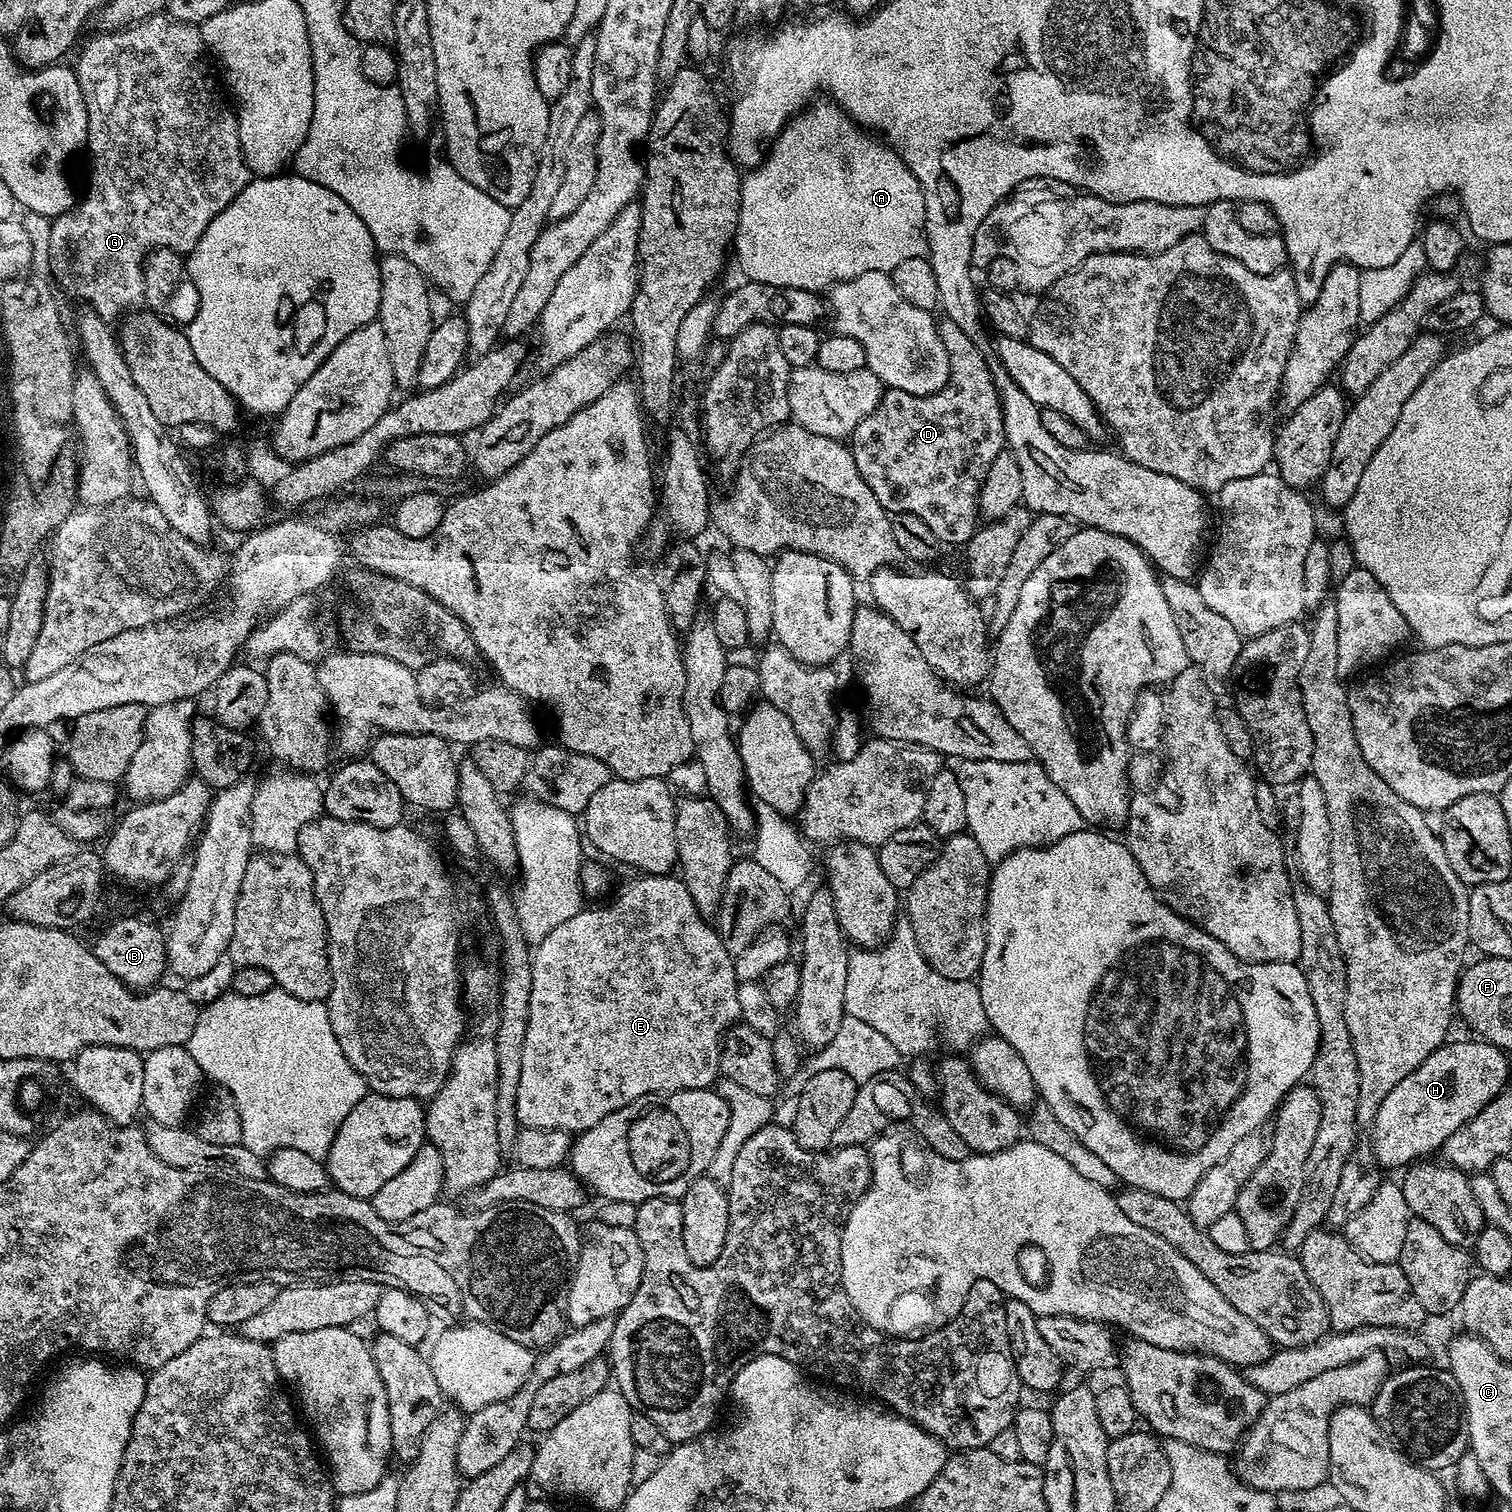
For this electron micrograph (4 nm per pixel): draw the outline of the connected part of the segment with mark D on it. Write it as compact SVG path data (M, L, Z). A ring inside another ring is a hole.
M947 318L941 319L938 327L950 362L946 384L929 396L906 394L906 390L897 388L887 389L878 406L874 406L874 410L870 410L870 414L866 414L852 431L850 447L858 474L862 474L866 486L874 490L874 498L882 502L888 513L914 514L914 518L922 518L922 522L930 526L941 545L964 546L978 527L980 487L986 478L986 470L990 470L990 462L994 462L994 458L1006 448L1002 406L992 377L992 364L976 349L979 348L977 341L962 334L962 330Z

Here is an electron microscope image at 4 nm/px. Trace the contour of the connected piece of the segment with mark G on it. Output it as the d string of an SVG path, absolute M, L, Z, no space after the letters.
M161 14L146 18L128 28L118 28L114 32L101 31L99 35L84 49L79 49L80 61L74 64L88 111L88 193L81 200L79 197L78 203L69 212L64 212L51 221L49 254L50 266L53 267L53 274L59 287L64 292L68 291L70 295L85 300L88 303L85 305L91 311L112 322L115 321L116 315L119 317L121 314L131 313L144 304L144 257L149 251L154 248L172 248L181 254L192 252L194 246L198 246L202 234L206 234L206 226L210 226L212 219L222 214L222 210L226 210L226 206L230 206L230 202L234 202L234 198L242 194L242 190L248 185L250 173L240 145L236 113L230 107L229 101L227 104L220 97L220 92L216 89L216 80L208 73L208 64L204 61L206 49L197 25L173 20L171 16Z

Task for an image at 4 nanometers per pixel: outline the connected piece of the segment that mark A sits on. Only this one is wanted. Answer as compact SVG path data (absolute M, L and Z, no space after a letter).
M813 103L797 112L772 141L767 149L766 158L761 160L758 167L751 169L741 179L734 256L736 252L736 260L740 263L740 268L745 272L745 277L748 280L762 282L770 286L810 290L820 294L831 289L834 284L841 284L844 280L853 280L867 272L887 272L890 274L894 270L894 266L898 266L898 262L906 262L906 258L918 258L928 254L928 239L924 233L924 195L922 194L922 186L918 186L918 178L914 178L914 174L904 165L895 150L881 142L875 135L869 134L856 121L851 120L839 104L827 103Z

